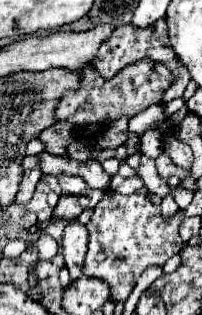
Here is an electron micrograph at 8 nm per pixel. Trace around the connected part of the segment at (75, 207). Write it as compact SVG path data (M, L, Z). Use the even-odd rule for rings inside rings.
M61 194L59 204L55 208L55 214L65 220L75 220L89 204L87 196L73 196L73 194Z

